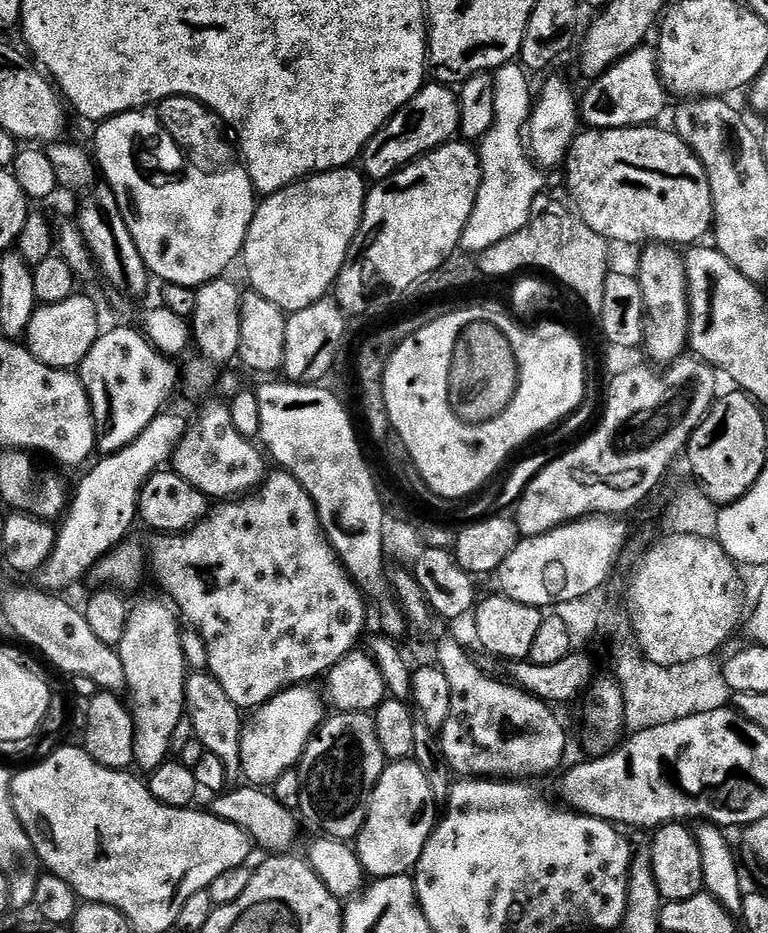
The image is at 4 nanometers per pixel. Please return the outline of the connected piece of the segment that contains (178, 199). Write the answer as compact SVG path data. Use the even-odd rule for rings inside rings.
M121 112L97 128L100 129L96 132L94 159L99 175L114 194L118 210L130 230L130 238L134 238L134 246L138 246L138 254L142 254L142 262L149 273L155 279L157 276L164 280L165 285L177 284L192 289L221 279L227 273L224 271L235 260L237 263L243 253L246 234L256 213L258 193L248 177L247 167L232 168L232 164L224 164L224 172L200 172L200 168L184 164L184 160L180 160L180 152L176 152L176 144L156 128L156 120L152 120L152 116L132 116Z

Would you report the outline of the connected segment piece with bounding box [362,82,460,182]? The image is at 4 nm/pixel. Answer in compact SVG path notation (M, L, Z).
M425 83L411 102L399 108L380 131L373 134L362 153L362 172L369 181L389 180L394 173L441 144L449 143L460 130L460 101L451 87Z

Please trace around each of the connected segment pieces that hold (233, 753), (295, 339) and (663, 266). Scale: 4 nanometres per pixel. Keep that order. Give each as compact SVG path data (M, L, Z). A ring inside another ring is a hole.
M207 670L193 671L184 681L184 707L186 720L192 724L193 737L200 740L205 752L214 754L222 762L228 778L239 777L242 734L246 723L242 709L232 701L230 694L226 694L226 690L222 690L220 683Z
M325 298L288 316L286 326L286 354L283 375L297 384L316 384L336 364L340 343L344 340L346 313L336 298Z
M649 243L640 256L638 279L644 298L644 342L643 347L660 362L679 360L685 355L688 343L688 271L684 256L675 247L665 243Z

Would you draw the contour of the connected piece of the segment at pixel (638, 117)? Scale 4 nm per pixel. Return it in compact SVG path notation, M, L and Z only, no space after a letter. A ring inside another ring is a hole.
M641 46L635 48L626 56L620 57L608 71L591 81L588 93L582 96L582 120L589 129L638 127L651 125L659 121L658 118L664 112L664 107L670 99L664 86L664 80L660 76L660 62L655 47Z

